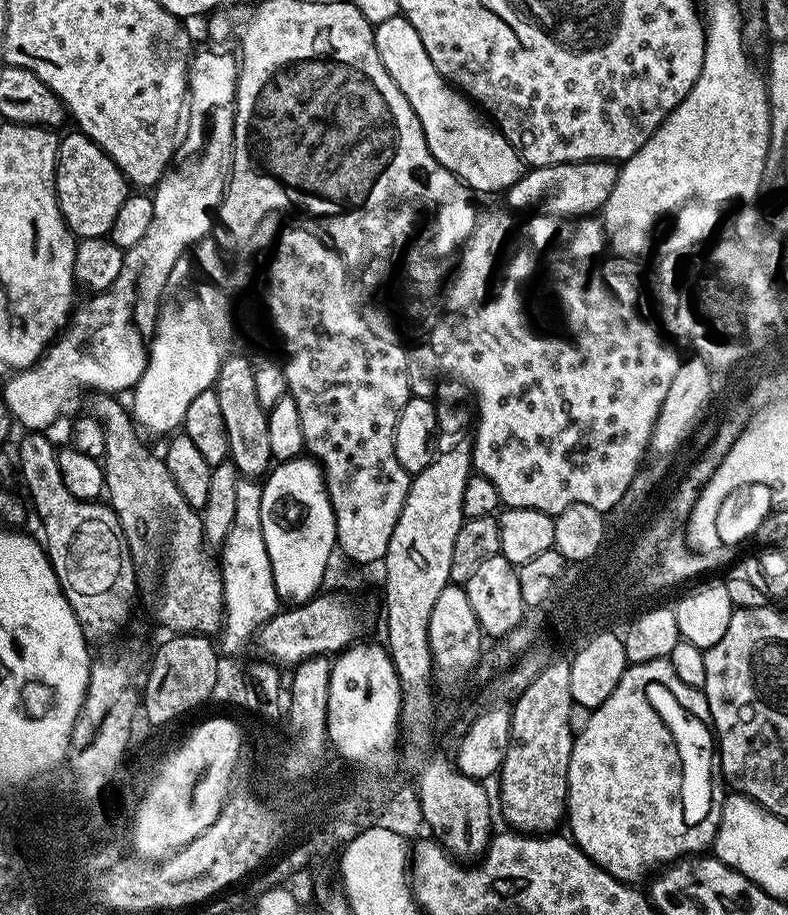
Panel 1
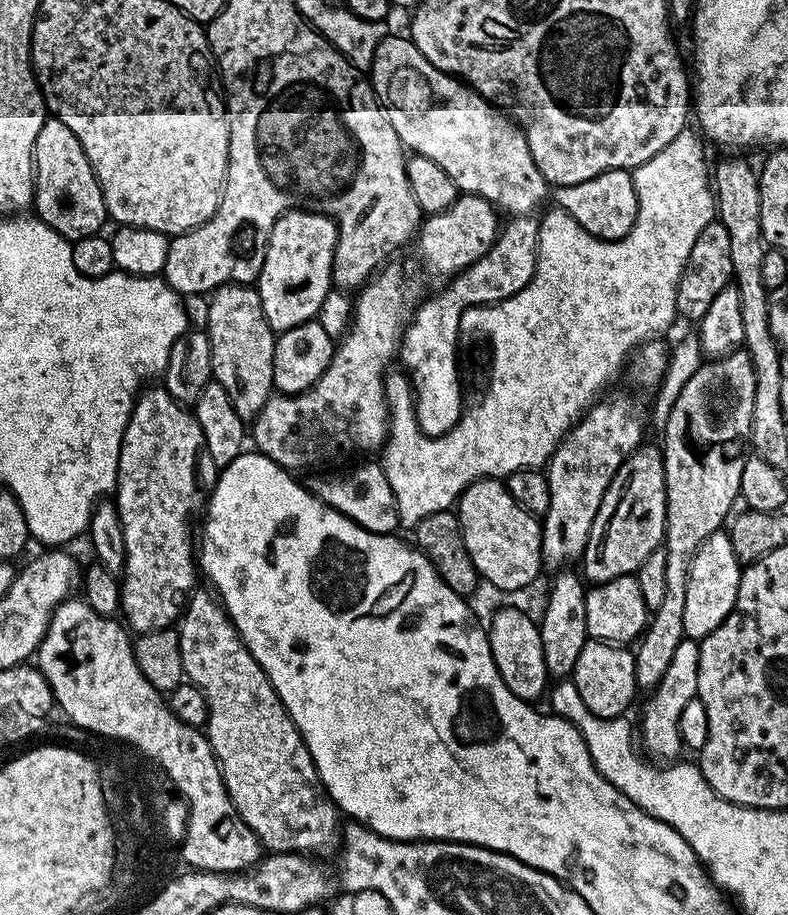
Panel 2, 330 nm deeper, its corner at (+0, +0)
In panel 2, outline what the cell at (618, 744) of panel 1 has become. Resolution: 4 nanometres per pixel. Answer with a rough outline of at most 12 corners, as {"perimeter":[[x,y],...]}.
{"perimeter":[[684,639],[647,693],[638,740],[653,761],[682,752],[678,718],[697,699],[697,641]]}

